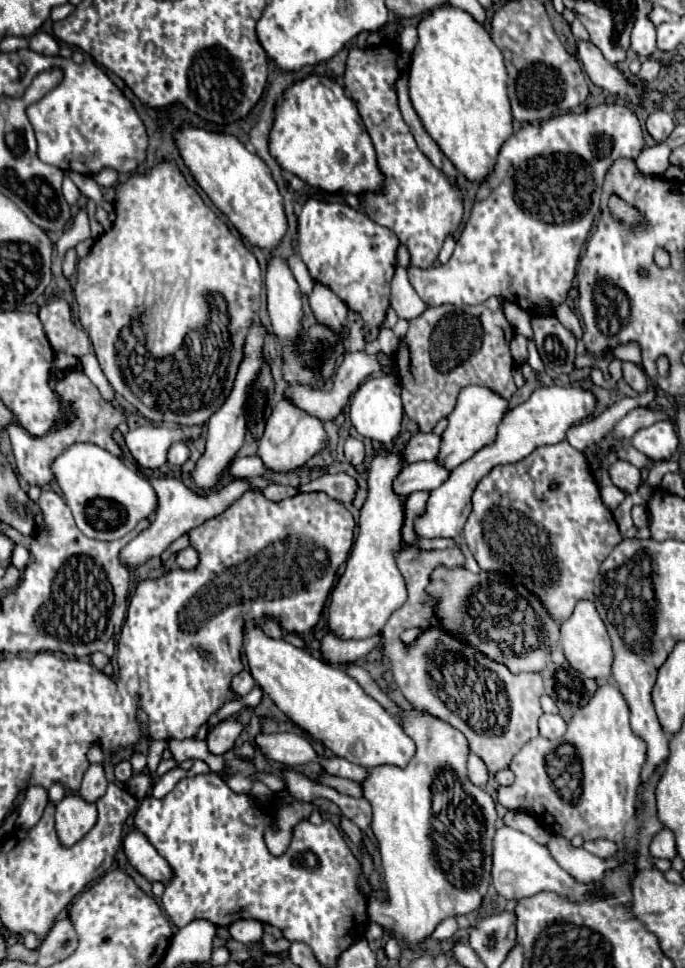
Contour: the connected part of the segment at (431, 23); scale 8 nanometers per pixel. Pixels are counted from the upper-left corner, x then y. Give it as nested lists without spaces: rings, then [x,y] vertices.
[[[445,4],[421,16],[409,66],[409,96],[429,136],[467,180],[481,182],[491,172],[501,144],[513,134],[505,80],[501,50],[469,12]]]

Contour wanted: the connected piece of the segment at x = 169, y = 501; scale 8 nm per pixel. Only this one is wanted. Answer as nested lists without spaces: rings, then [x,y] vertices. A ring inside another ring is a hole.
[[[152,476],[149,481],[153,484],[153,488],[157,492],[157,498],[159,498],[157,516],[155,516],[155,520],[151,522],[151,526],[147,530],[143,530],[135,540],[131,540],[121,550],[121,562],[127,564],[129,568],[137,568],[147,558],[161,556],[171,546],[173,540],[183,536],[185,532],[193,530],[195,526],[203,524],[205,520],[211,520],[213,516],[219,516],[221,512],[225,512],[235,500],[239,500],[249,490],[249,482],[247,480],[233,480],[227,486],[219,488],[219,490],[211,490],[207,494],[197,494],[197,492],[189,490],[181,480],[175,480],[175,478],[157,480],[156,477]]]

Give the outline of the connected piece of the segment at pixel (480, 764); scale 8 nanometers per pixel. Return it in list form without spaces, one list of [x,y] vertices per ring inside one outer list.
[[[471,754],[467,768],[469,768],[469,780],[471,780],[473,784],[477,784],[477,786],[485,786],[485,784],[487,784],[487,780],[489,780],[489,770],[487,770],[485,762],[483,762],[479,756]]]

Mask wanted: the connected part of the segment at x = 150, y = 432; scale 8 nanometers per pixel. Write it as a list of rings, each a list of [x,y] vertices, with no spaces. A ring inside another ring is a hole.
[[[139,426],[125,434],[127,448],[131,456],[137,460],[141,468],[157,470],[167,463],[167,448],[173,442],[187,442],[199,436],[197,426],[179,426],[179,428],[165,428],[165,426]]]

